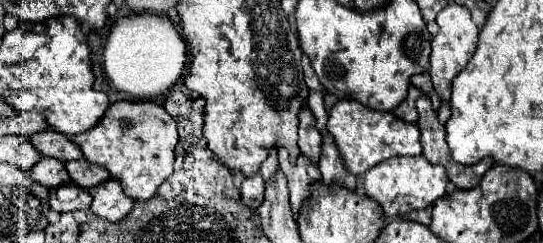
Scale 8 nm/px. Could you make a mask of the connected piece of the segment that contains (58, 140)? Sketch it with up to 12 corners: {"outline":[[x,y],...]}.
{"outline":[[43,130],[29,138],[43,154],[61,162],[83,154],[65,134]]}

